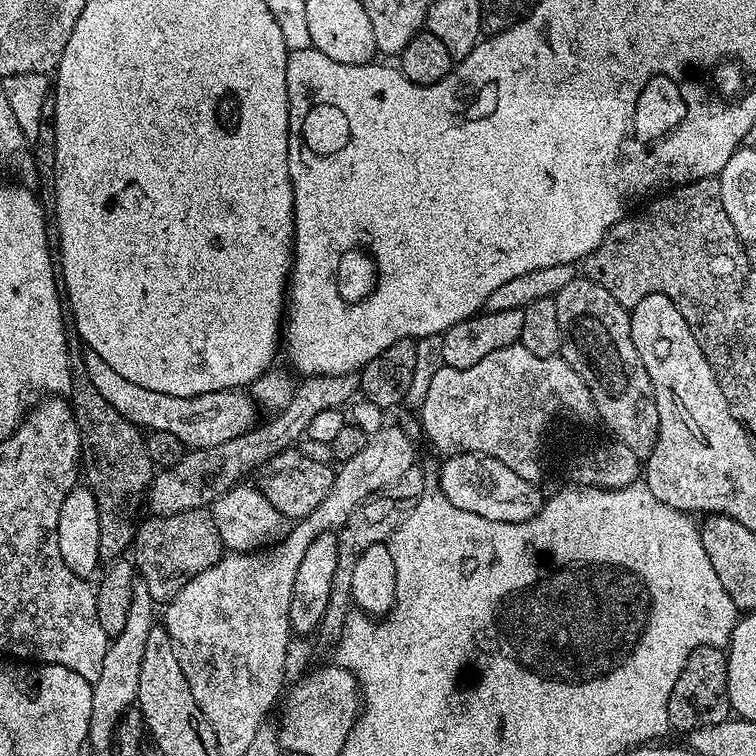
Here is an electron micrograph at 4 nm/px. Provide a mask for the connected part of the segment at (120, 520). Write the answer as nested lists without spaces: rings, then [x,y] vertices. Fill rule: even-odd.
[[[72,342],[68,345],[72,375],[70,403],[72,413],[76,416],[76,425],[80,428],[83,447],[92,451],[92,460],[83,461],[82,472],[88,475],[86,484],[96,496],[100,512],[100,559],[111,562],[121,559],[127,553],[124,551],[133,547],[138,524],[132,521],[132,511],[139,500],[141,503],[145,499],[148,487],[152,484],[154,465],[150,454],[144,449],[145,433],[118,414],[118,410],[114,410],[114,406],[110,406],[110,402],[106,402],[106,398],[94,390],[94,382],[90,382],[90,374],[86,374],[85,351],[83,343]]]

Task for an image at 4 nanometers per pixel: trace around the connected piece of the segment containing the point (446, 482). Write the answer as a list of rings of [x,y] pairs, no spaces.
[[[460,452],[457,456],[448,456],[440,468],[440,484],[438,490],[461,512],[478,514],[482,518],[490,518],[494,522],[532,521],[534,514],[544,509],[545,493],[536,489],[531,480],[521,478],[510,470],[510,466],[502,466],[498,458],[490,458],[477,452]]]

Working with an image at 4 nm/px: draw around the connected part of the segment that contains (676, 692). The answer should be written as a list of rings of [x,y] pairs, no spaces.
[[[707,644],[698,646],[686,658],[686,666],[682,666],[682,674],[678,682],[674,682],[674,690],[670,690],[668,703],[668,723],[673,729],[691,734],[700,728],[709,728],[729,719],[728,702],[728,657],[723,647],[715,648]]]

